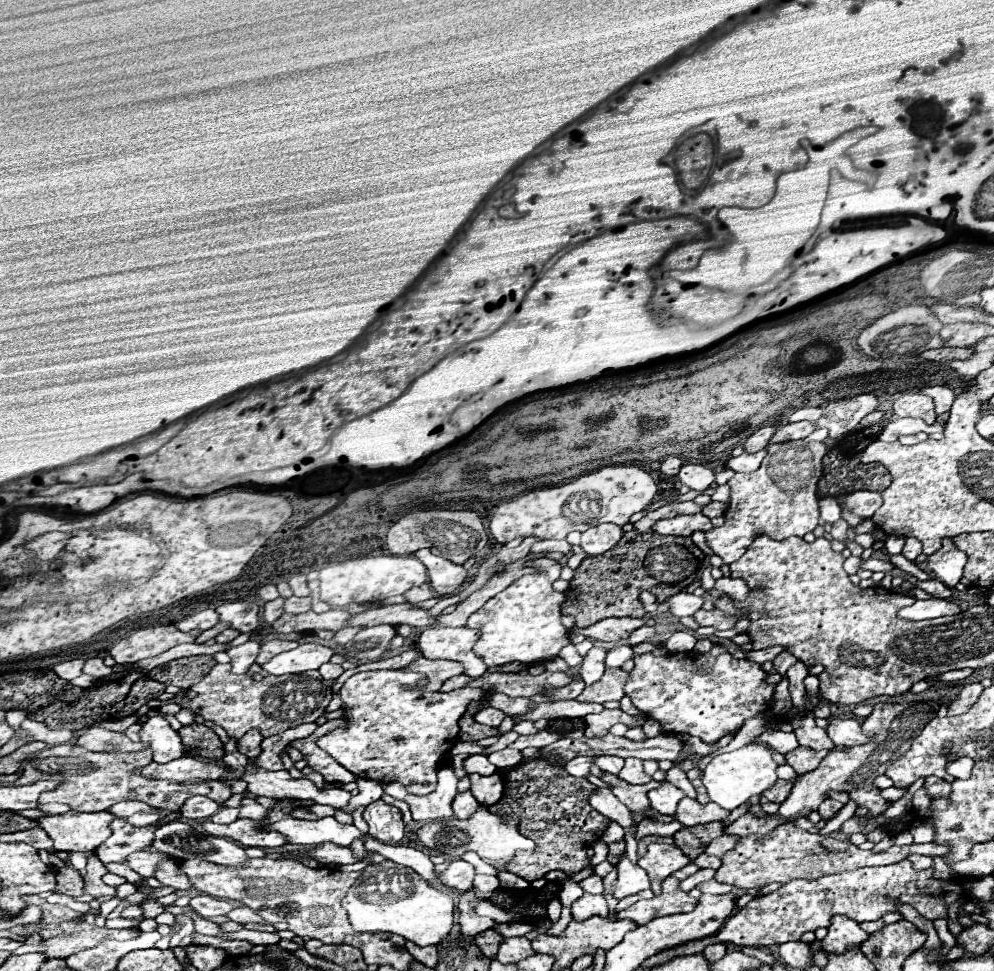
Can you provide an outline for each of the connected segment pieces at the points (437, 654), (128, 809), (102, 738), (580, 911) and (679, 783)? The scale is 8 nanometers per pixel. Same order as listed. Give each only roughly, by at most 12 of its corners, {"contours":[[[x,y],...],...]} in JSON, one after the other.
{"contours":[[[426,627],[418,649],[426,659],[464,663],[480,677],[486,665],[474,655],[478,631]],[[120,801],[108,811],[116,817],[130,817],[138,811],[156,811],[146,803]],[[90,727],[78,743],[88,751],[142,751],[124,733]],[[584,893],[572,903],[572,917],[608,917],[604,895]],[[672,767],[666,781],[682,789],[688,797],[696,797],[686,773]]]}

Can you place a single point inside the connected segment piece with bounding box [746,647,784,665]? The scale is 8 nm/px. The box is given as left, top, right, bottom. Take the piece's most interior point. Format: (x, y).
(760, 656)

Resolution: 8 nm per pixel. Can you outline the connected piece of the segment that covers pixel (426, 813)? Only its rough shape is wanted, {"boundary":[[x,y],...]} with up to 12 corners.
{"boundary":[[452,767],[438,771],[438,787],[418,797],[400,783],[384,793],[406,801],[414,821],[456,817],[456,775]]}

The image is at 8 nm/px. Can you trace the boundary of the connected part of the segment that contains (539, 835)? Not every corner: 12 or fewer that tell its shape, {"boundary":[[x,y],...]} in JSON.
{"boundary":[[540,757],[500,769],[504,797],[536,843],[508,871],[578,873],[610,823],[596,787]]}

